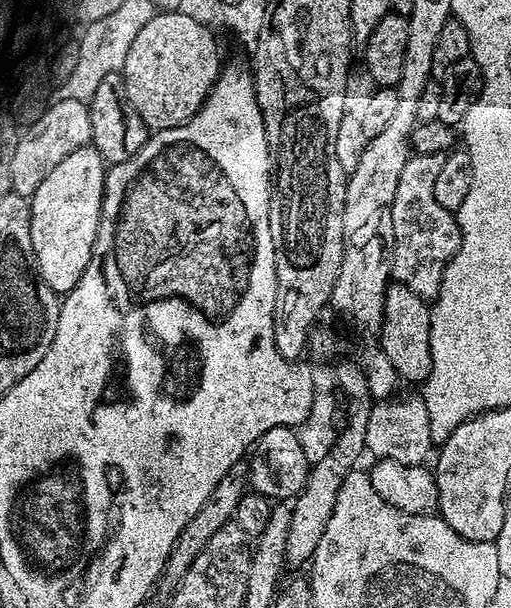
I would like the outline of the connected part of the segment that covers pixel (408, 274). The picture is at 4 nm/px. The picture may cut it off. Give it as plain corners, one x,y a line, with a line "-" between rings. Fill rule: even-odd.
444,153
411,155
405,170
401,170
401,178
397,178
397,194
393,194
391,275
394,283
409,286
409,290
428,302
438,296
447,264
461,246
458,219
433,198
433,182
437,182
441,166
445,166

